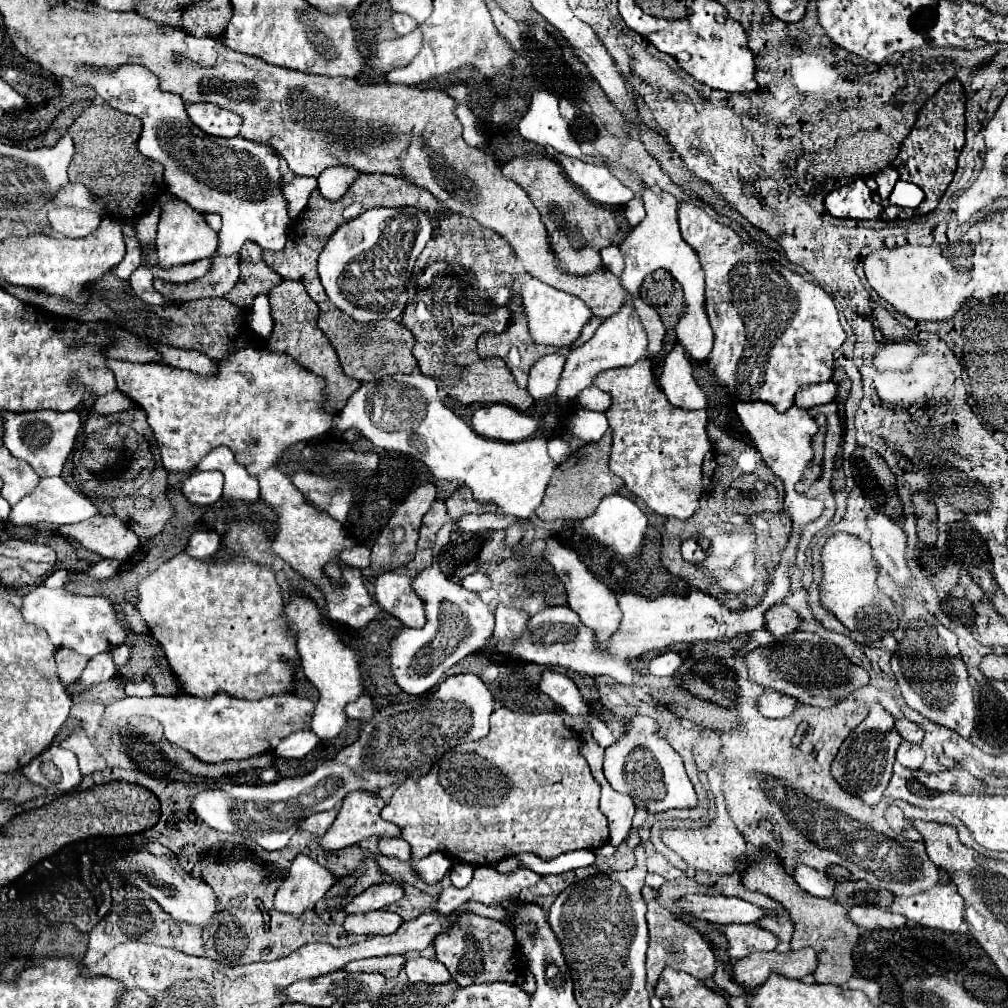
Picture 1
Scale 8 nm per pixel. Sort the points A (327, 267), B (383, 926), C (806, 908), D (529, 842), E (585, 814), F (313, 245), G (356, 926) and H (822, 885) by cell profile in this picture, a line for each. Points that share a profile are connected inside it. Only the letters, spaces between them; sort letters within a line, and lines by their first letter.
A
B G
C
D E
F
H

